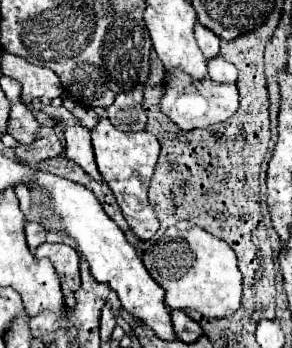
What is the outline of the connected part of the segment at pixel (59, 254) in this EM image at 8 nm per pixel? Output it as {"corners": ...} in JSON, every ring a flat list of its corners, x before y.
{"corners":[[42,244,34,250,36,258,48,258,54,264,54,270,60,278,62,292,64,292,64,304,68,308,76,306,74,292,80,288,80,270,78,270,78,252,68,244]]}

